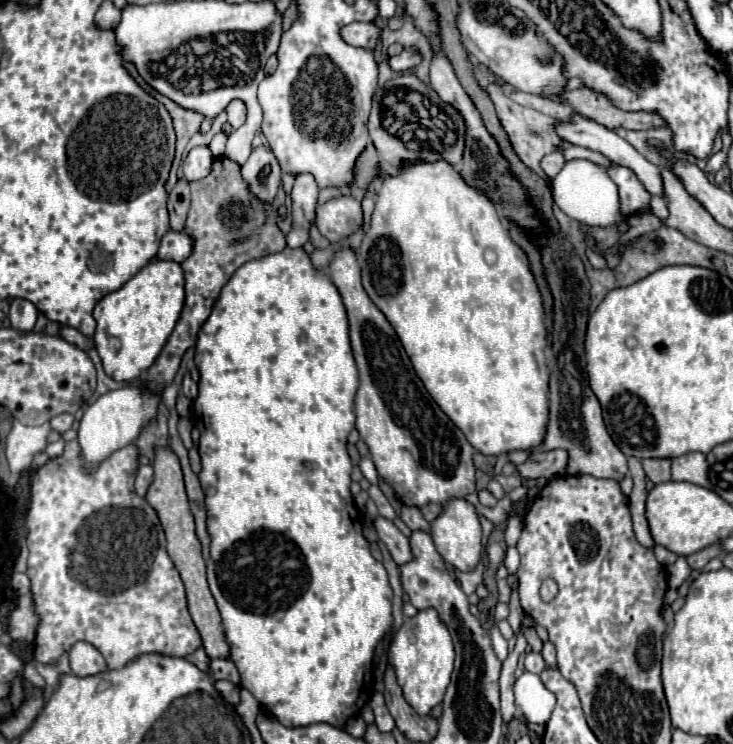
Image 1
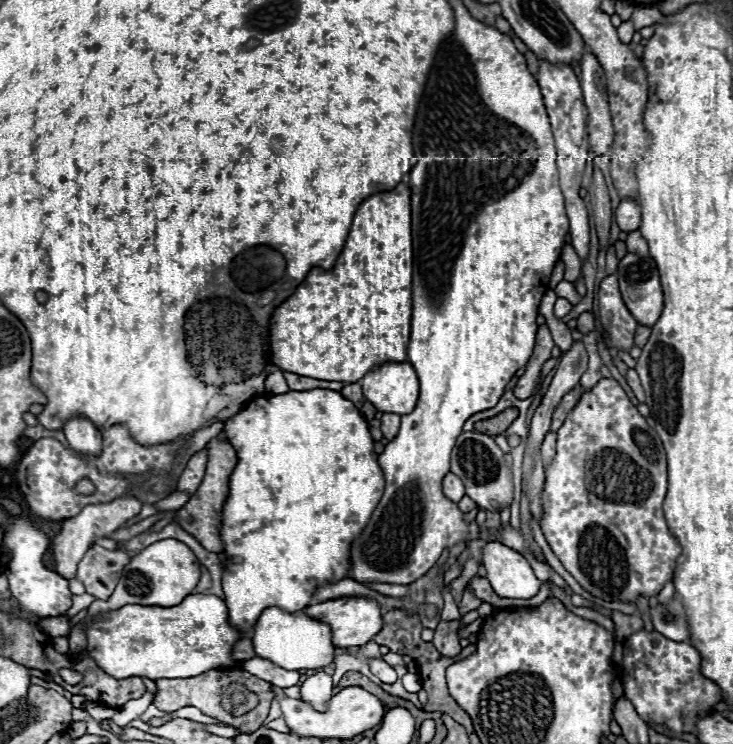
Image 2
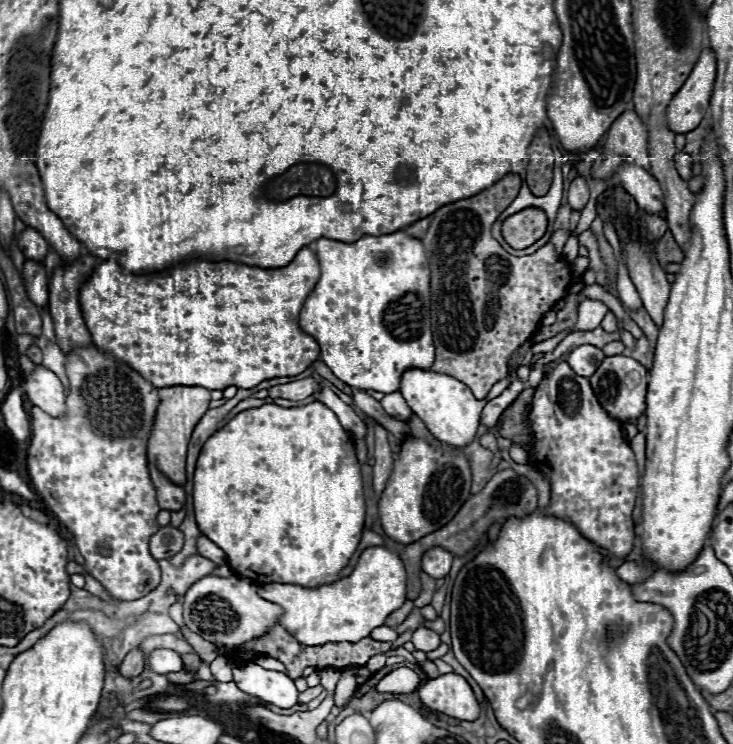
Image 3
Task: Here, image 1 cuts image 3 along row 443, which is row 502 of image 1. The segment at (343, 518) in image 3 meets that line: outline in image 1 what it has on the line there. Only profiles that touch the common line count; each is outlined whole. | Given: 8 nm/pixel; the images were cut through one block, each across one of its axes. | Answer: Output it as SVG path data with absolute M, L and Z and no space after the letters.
M284 248L278 254L246 262L234 272L230 282L222 288L222 294L214 304L210 318L204 322L198 334L194 362L200 370L200 400L194 400L192 422L200 422L198 450L202 458L202 472L198 476L206 494L208 532L212 538L210 562L206 562L208 584L222 614L224 636L230 644L230 660L236 664L240 672L242 686L248 692L252 692L252 696L264 706L264 710L270 716L274 716L280 724L308 726L326 722L332 726L344 726L346 720L350 716L356 716L368 702L368 692L362 692L364 676L372 670L372 658L378 640L388 632L392 624L392 588L388 584L388 574L384 566L376 562L370 554L368 540L362 534L362 518L356 512L350 494L352 462L346 450L346 438L354 428L356 420L354 394L358 388L358 370L352 358L352 348L348 340L348 320L342 298L332 280L312 268L310 256L304 254L302 248Z

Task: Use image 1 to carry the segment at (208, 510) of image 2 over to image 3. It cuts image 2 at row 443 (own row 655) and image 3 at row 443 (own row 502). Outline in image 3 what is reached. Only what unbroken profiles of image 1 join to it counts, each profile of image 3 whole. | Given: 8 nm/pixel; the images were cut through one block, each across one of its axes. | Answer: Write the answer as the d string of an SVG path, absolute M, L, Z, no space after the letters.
M170 386L160 388L160 406L148 442L148 460L176 486L186 482L186 450L196 422L206 414L210 404L210 390L198 386Z

